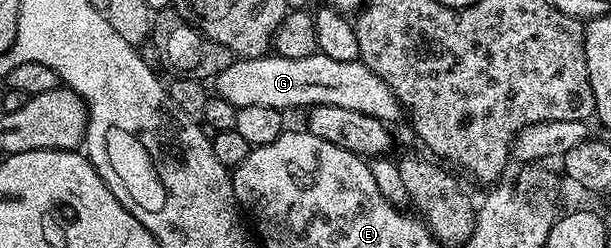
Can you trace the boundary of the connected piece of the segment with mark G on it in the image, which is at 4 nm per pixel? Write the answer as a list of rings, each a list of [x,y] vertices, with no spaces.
[[[320,51],[313,52],[308,58],[284,58],[277,54],[236,58],[230,63],[228,70],[220,70],[220,74],[213,77],[212,88],[217,95],[232,102],[236,109],[244,106],[272,106],[279,110],[309,110],[316,106],[344,106],[344,110],[360,110],[360,114],[368,114],[383,122],[391,122],[390,120],[398,120],[404,116],[403,106],[392,94],[390,87],[376,73],[368,70],[368,66],[361,60],[336,62],[336,58],[328,58]]]

